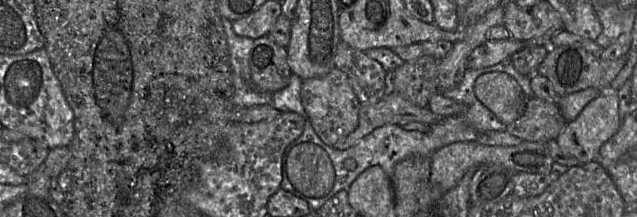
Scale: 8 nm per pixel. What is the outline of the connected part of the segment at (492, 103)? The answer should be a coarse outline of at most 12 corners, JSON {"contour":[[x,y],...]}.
{"contour":[[507,73],[483,74],[474,90],[504,128],[528,98]]}

